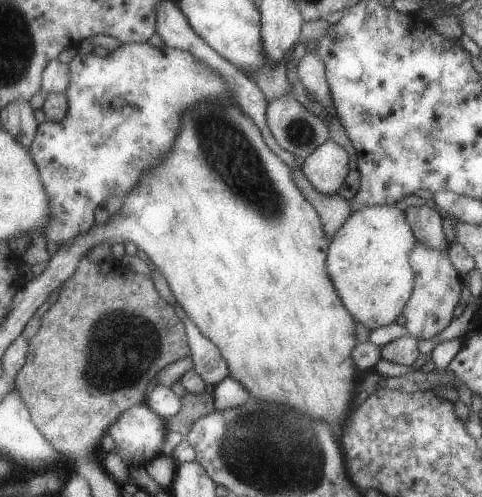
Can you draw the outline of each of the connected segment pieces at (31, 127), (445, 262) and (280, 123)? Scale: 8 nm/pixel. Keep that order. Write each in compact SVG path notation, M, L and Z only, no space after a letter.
M20 99L1 112L4 127L28 148L34 144L41 123L32 102Z
M416 241L409 254L410 264L415 274L414 288L406 303L403 315L409 334L418 340L433 339L440 334L457 315L461 308L461 294L464 290L463 277L456 271L448 257L448 248L433 249Z
M292 95L269 102L266 109L266 116L268 126L278 144L294 156L306 158L330 138L328 124L311 111L308 111Z

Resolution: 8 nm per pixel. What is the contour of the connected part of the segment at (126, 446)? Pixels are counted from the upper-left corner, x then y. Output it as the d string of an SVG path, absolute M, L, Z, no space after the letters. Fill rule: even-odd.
M144 402L124 411L123 414L119 416L119 419L111 424L107 432L110 433L114 442L114 449L108 453L115 453L120 456L126 466L130 468L146 466L146 463L149 463L153 458L162 454L160 449L164 446L164 442L166 442L168 430L165 419L159 414L156 414L146 402Z

